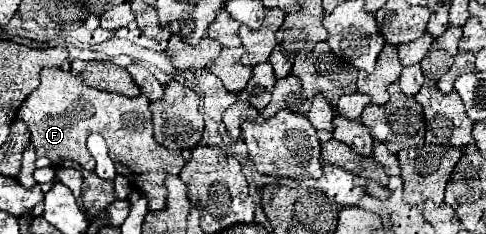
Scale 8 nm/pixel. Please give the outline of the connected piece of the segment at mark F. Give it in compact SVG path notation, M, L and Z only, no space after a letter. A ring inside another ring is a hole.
M63 69L41 71L41 83L21 103L17 119L27 125L35 155L49 157L53 167L63 167L65 161L77 161L83 169L93 171L93 157L85 143L91 133L99 133L107 141L109 157L113 159L117 173L127 177L135 189L141 189L147 195L149 209L165 207L165 175L177 175L185 165L181 155L169 153L153 139L153 123L145 95L129 99L119 93L105 93L83 85Z

